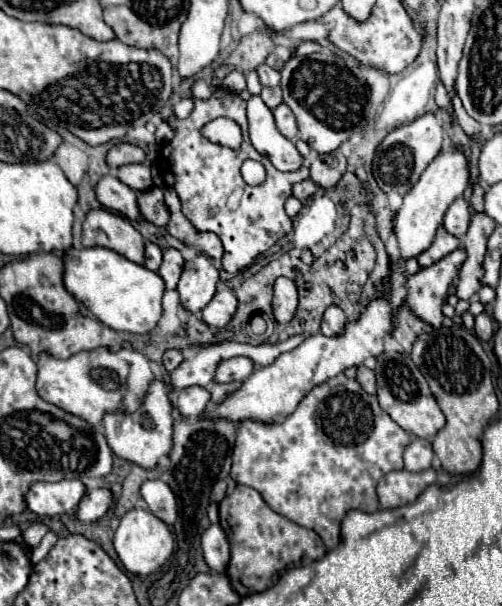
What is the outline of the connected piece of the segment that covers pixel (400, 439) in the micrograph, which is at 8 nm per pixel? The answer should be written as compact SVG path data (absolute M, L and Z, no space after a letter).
M339 373L311 389L309 397L297 405L297 411L293 411L285 423L243 421L236 431L231 477L241 485L257 489L273 511L301 527L313 529L325 547L333 549L339 545L339 527L347 511L361 507L361 511L373 513L379 509L375 493L377 481L389 471L403 469L403 451L409 443L411 435L379 407L377 397L365 393L355 379Z

